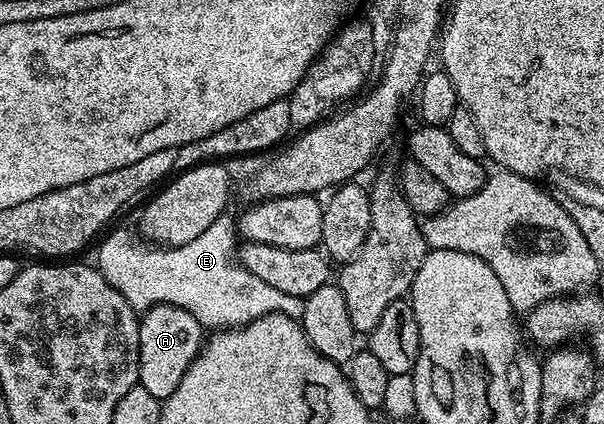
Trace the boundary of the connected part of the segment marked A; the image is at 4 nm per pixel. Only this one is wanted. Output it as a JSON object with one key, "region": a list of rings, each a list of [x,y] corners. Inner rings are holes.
{"region":[[[156,305],[145,311],[139,326],[139,385],[161,402],[169,398],[199,354],[204,343],[202,333],[201,323],[176,305]]]}

